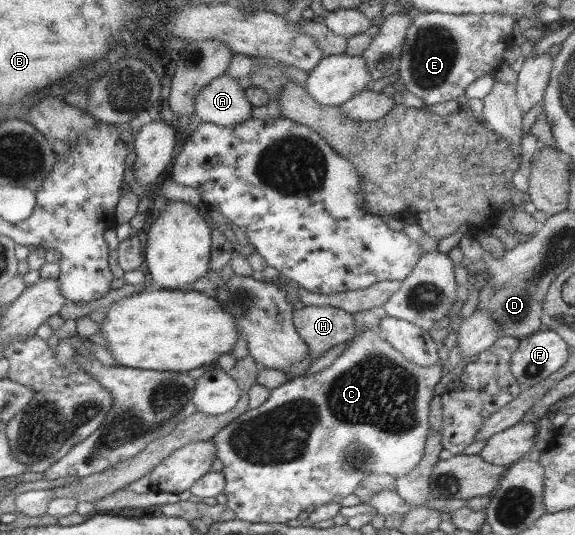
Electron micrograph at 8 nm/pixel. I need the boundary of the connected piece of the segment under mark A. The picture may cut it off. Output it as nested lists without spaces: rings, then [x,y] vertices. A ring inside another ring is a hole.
[[[226,74],[216,77],[196,93],[196,99],[194,99],[194,106],[196,106],[195,118],[223,127],[246,121],[246,119],[250,118],[250,113],[252,113],[254,107],[250,104],[245,89],[244,84],[238,83],[236,79],[232,79]]]

